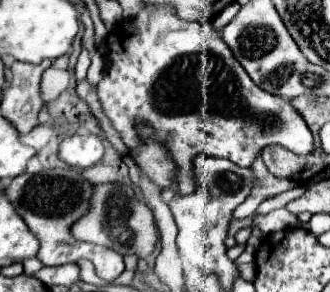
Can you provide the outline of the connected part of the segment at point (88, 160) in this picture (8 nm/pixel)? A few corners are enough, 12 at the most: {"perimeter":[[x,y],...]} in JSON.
{"perimeter":[[92,133],[60,143],[58,157],[88,169],[104,157],[104,143]]}

